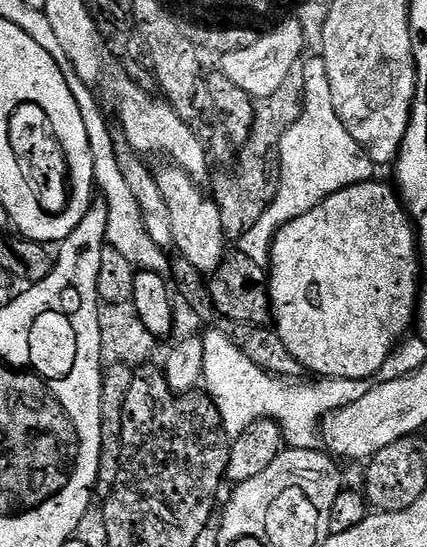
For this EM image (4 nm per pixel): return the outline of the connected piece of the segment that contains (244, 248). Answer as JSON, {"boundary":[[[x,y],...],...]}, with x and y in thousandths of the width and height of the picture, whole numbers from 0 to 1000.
{"boundary":[[[740,102],[740,106],[726,108],[721,115],[717,113],[710,115],[714,121],[712,143],[707,141],[703,216],[677,234],[670,249],[660,249],[656,258],[656,342],[632,373],[632,380],[623,380],[614,402],[604,410],[595,410],[595,417],[585,417],[585,424],[576,424],[557,437],[560,463],[574,464],[578,472],[597,479],[611,477],[614,468],[609,464],[635,466],[637,441],[663,413],[679,410],[679,402],[726,388],[738,377],[754,373],[754,366],[782,358],[782,351],[801,351],[829,336],[869,333],[876,325],[876,318],[871,318],[876,298],[869,282],[855,269],[838,265],[829,249],[820,249],[820,241],[806,232],[792,205],[782,197],[782,176],[773,176],[773,139],[763,139],[763,117],[756,104]]]}

